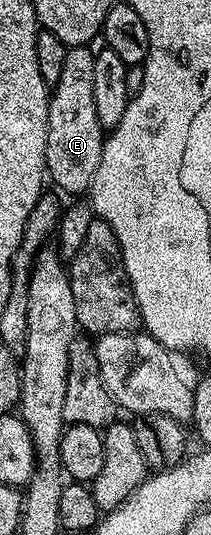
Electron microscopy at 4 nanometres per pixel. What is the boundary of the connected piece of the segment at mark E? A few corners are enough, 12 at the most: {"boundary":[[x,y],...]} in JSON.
{"boundary":[[90,46],[70,48],[47,101],[46,174],[90,192],[105,128]]}

